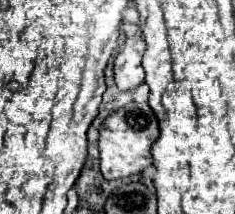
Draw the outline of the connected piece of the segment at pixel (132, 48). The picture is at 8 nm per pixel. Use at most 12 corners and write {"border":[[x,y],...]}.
{"border":[[126,38],[114,58],[118,90],[144,82],[140,64],[146,44]]}

